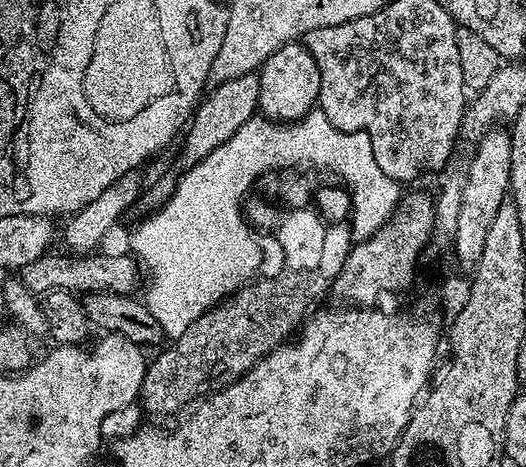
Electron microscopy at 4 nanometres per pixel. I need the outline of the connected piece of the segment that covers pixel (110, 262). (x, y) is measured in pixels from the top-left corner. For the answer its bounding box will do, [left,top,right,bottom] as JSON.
[20,253,140,296]

